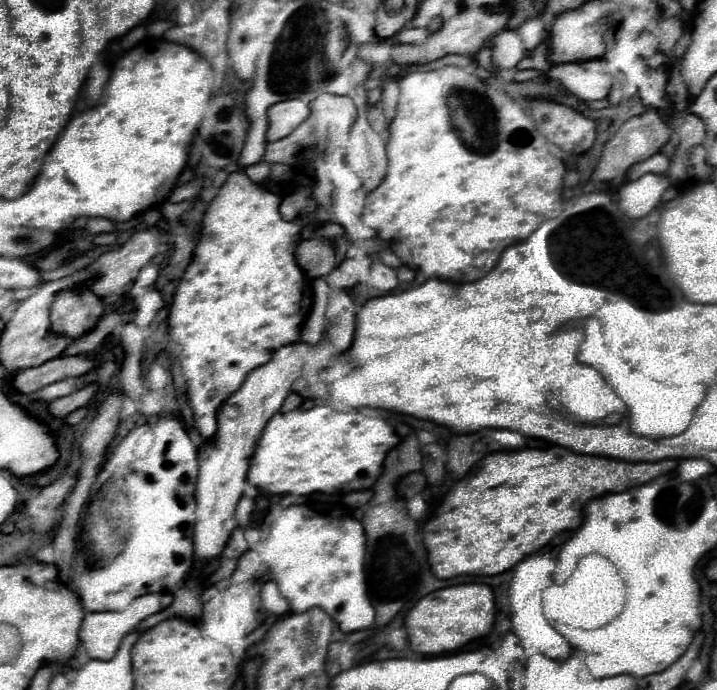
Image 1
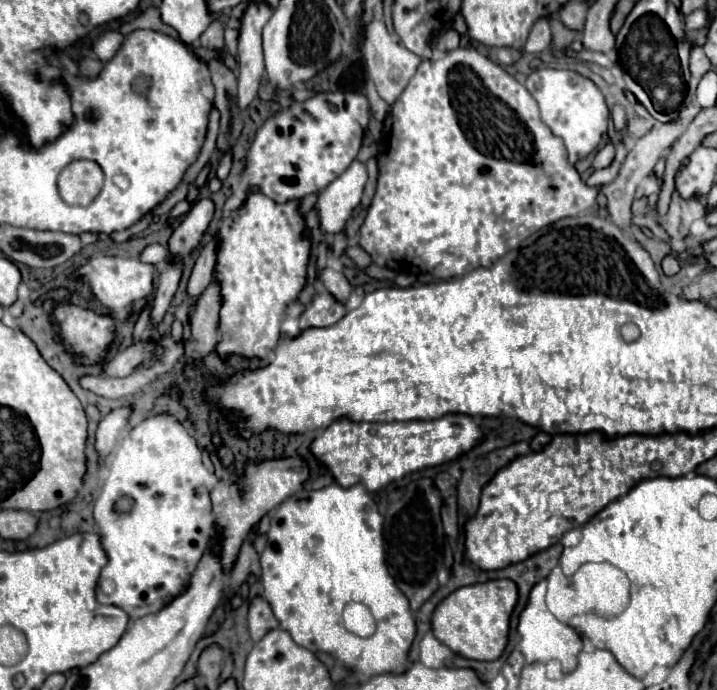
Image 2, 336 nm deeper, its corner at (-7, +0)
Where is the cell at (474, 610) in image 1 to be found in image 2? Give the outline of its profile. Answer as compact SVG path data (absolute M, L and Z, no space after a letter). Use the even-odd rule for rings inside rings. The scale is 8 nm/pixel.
M494 579L460 587L436 607L432 615L432 633L438 641L462 657L476 661L494 661L504 653L508 645L510 615L516 603L518 587L512 579Z

